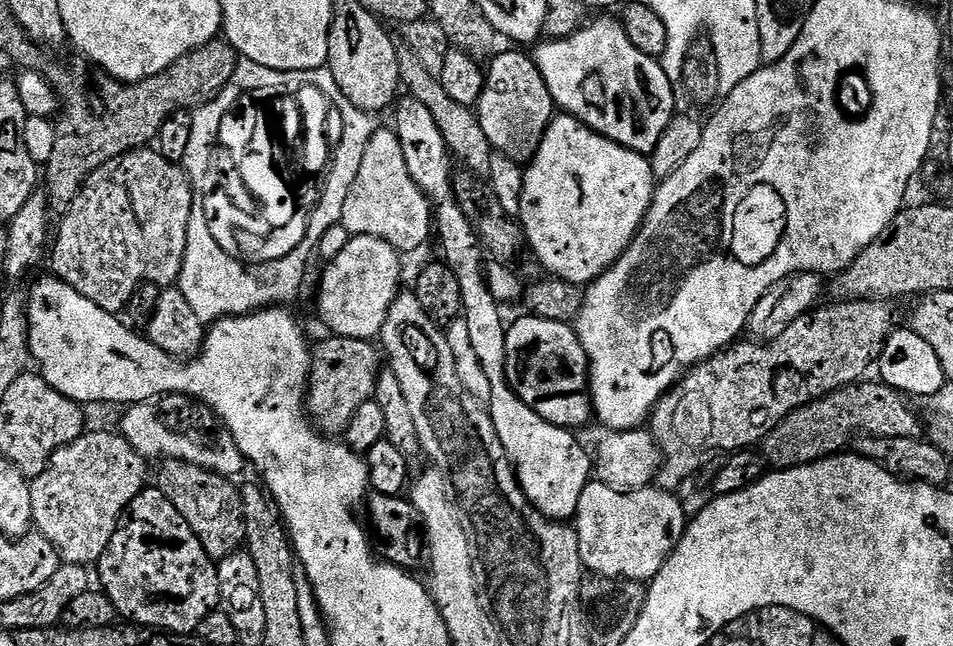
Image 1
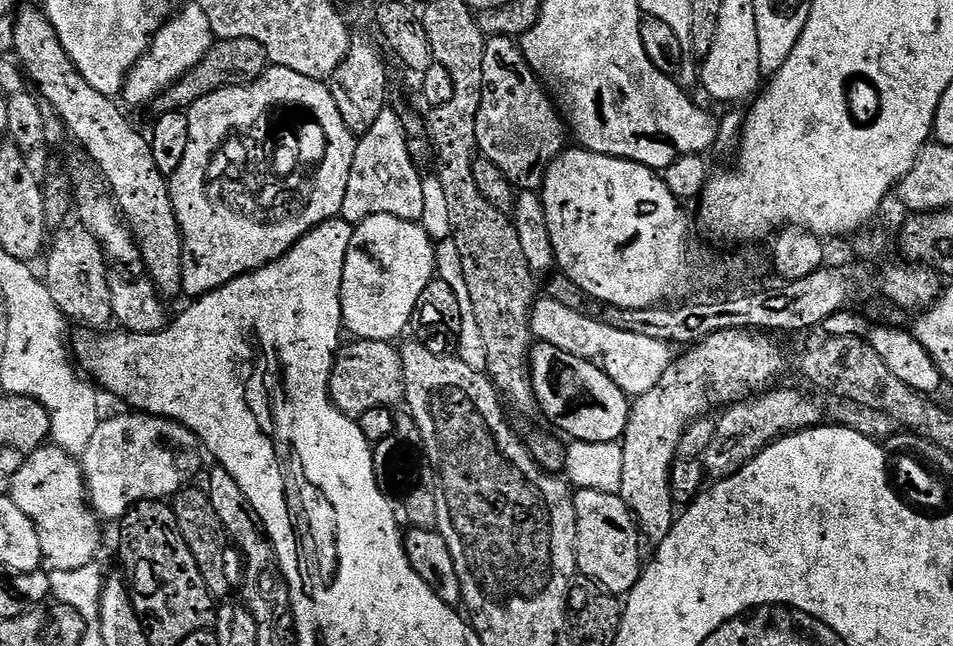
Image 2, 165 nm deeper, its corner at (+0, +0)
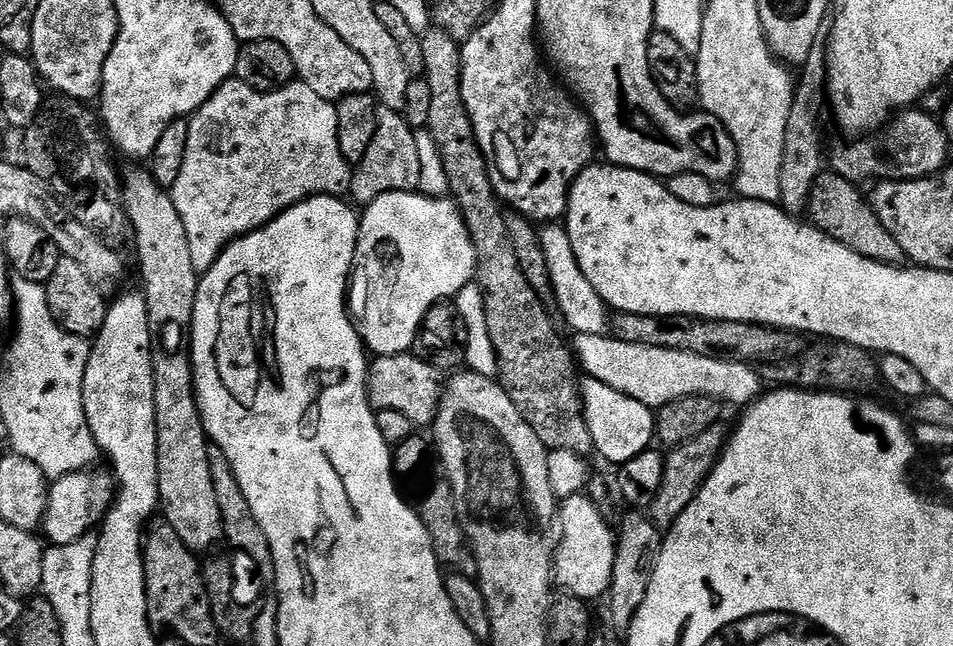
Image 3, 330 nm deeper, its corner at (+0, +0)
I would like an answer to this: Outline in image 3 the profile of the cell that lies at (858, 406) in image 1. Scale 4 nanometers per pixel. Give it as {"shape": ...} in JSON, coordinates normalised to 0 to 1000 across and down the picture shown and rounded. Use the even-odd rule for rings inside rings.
{"shape":[[[753,653],[748,663],[737,666],[732,678],[724,678],[724,684],[712,687],[700,701],[697,715],[697,732],[693,757],[687,771],[682,777],[682,803],[689,817],[700,820],[709,810],[709,803],[724,783],[724,777],[732,765],[741,740],[747,732],[747,723],[760,701],[760,689],[764,684],[765,670],[760,669],[759,655]]]}

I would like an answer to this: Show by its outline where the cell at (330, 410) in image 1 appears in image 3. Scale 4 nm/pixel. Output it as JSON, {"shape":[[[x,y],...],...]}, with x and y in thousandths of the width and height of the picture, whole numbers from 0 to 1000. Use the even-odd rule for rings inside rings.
{"shape":[[[423,545],[412,551],[393,553],[386,565],[386,619],[390,624],[391,633],[395,635],[418,635],[430,647],[433,659],[452,659],[458,653],[458,638],[462,633],[463,619],[466,615],[467,590],[464,587],[463,571],[451,567],[443,554],[435,548]]]}

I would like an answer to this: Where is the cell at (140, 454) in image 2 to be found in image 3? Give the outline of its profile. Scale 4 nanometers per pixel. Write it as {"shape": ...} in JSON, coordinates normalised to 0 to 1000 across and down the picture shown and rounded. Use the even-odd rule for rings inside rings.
{"shape":[[[101,729],[79,731],[60,737],[54,745],[44,807],[44,824],[48,836],[50,828],[51,844],[69,845],[73,839],[82,839],[82,833],[93,828],[112,799],[120,772],[120,743],[112,729]]]}

